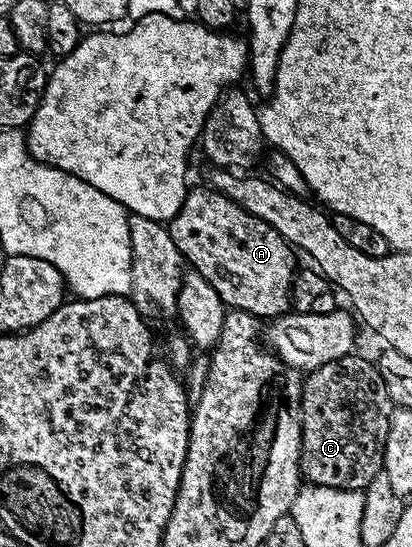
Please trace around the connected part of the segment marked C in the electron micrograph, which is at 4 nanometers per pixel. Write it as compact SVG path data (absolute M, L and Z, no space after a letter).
M358 352L345 354L340 360L332 360L328 364L324 364L320 368L309 371L305 375L302 384L302 451L300 452L300 460L298 468L301 477L312 486L327 486L328 488L336 488L337 490L360 490L365 491L368 483L383 473L382 461L384 460L384 444L388 440L388 424L390 423L390 412L392 403L388 396L388 388L384 384L384 380L380 376L377 365L373 361L370 362L366 358L361 358Z

